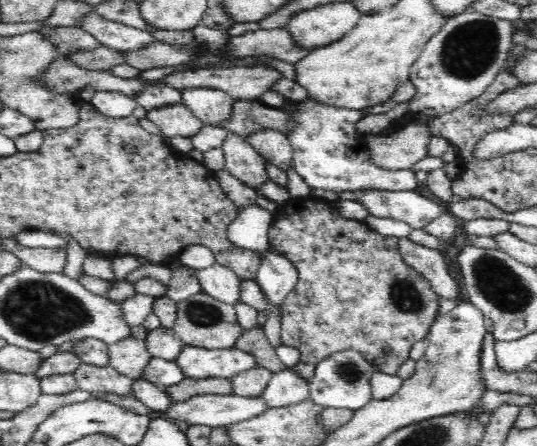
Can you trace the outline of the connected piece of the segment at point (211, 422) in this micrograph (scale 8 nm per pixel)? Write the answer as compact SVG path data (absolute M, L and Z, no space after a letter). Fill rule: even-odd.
M234 393L203 394L186 401L173 402L164 414L173 423L181 420L190 425L202 424L214 429L261 416L260 414L268 409L268 403L261 396L241 397Z

